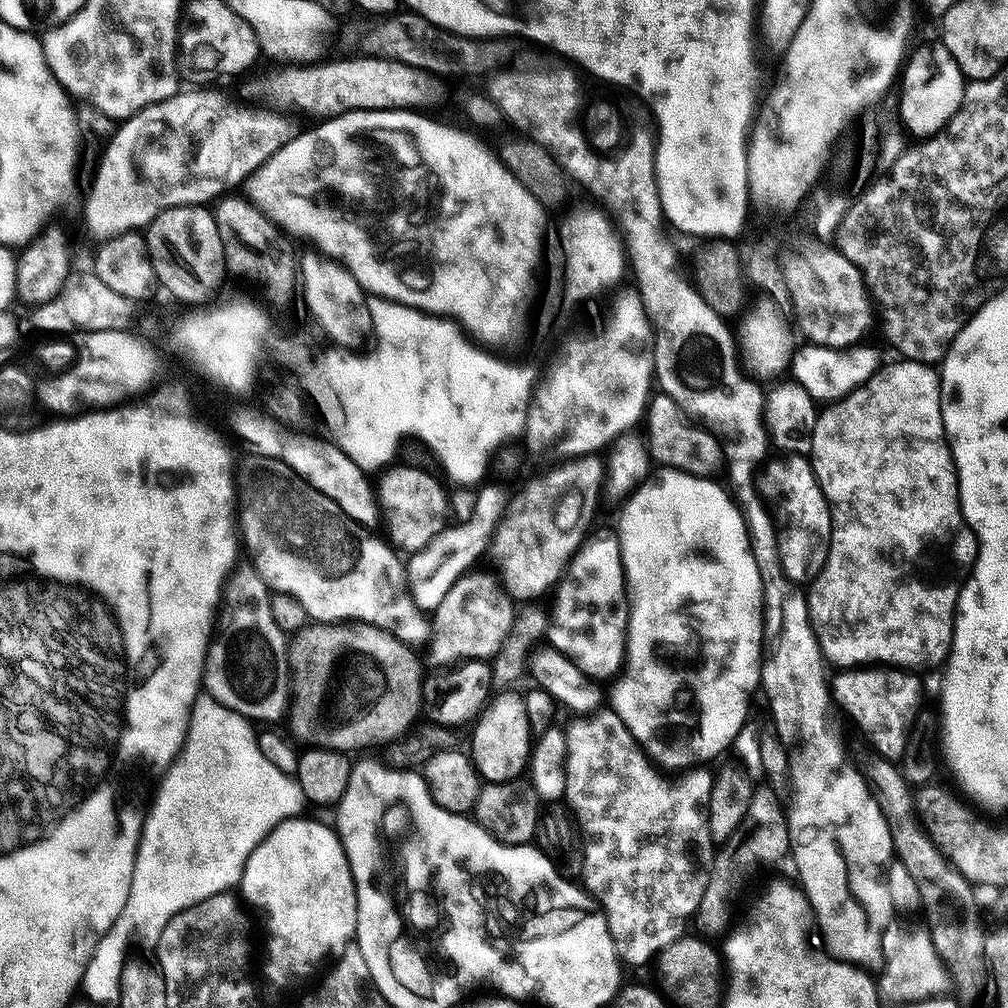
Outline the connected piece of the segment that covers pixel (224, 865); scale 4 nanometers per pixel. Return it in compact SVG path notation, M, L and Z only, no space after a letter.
M198 698L194 702L184 745L168 771L159 777L160 789L156 792L156 801L144 816L126 906L122 914L118 914L114 926L110 926L110 930L98 942L84 971L82 992L96 1003L115 1005L119 1001L120 975L129 955L128 943L135 932L140 936L149 936L149 941L155 942L174 914L214 894L235 889L252 851L283 820L297 819L303 813L300 811L306 808L302 786L295 775L278 770L278 766L274 766L274 762L262 754L257 729L252 728L255 728L253 721L222 706L222 702L211 698Z

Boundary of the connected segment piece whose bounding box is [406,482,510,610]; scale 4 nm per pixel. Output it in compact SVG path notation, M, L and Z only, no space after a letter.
M485 483L479 489L481 492L476 496L476 505L473 506L468 520L462 521L461 524L449 523L426 547L407 557L408 591L412 593L412 601L421 610L436 609L442 602L442 598L446 598L450 586L454 586L454 582L458 582L458 578L465 575L475 565L472 563L480 555L484 556L489 551L492 536L507 510L510 499L509 493L506 494L499 488L501 487L499 483L493 483Z

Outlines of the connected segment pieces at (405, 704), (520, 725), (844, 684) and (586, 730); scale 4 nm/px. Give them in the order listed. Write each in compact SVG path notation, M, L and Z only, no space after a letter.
M312 622L300 629L291 637L288 645L288 670L290 673L290 699L288 702L288 714L286 725L292 731L293 741L301 740L304 746L313 748L329 748L335 752L353 754L359 748L376 748L387 746L393 740L400 739L405 732L413 727L422 716L422 705L426 700L426 676L420 673L420 660L415 656L413 649L405 644L403 640L393 636L386 628L376 628L373 624L362 624L359 622Z
M516 690L497 691L484 705L484 711L476 717L472 730L470 759L476 765L481 781L493 784L514 780L527 769L530 755L530 729L524 698L519 691L517 693Z
M857 666L835 673L836 677L830 680L830 696L833 701L840 703L840 708L860 727L860 732L869 740L871 747L877 753L893 762L899 761L906 746L908 729L917 719L916 707L920 704L920 680L919 675L902 668L891 666Z
M608 706L572 718L564 728L564 738L564 800L582 837L582 887L603 910L621 961L625 965L649 963L657 952L685 935L684 923L695 917L708 885L714 841L708 835L706 809L713 773L707 772L707 767L696 766L685 771L681 780L667 784L626 730L622 718Z

